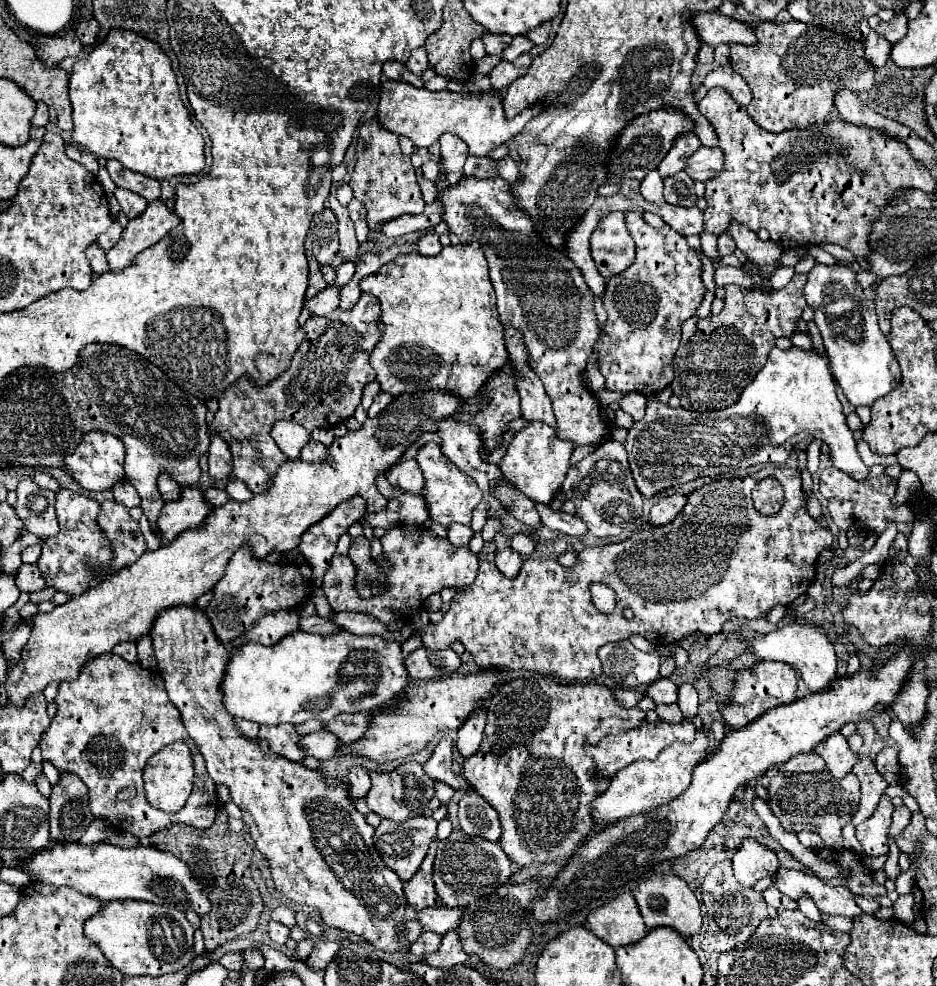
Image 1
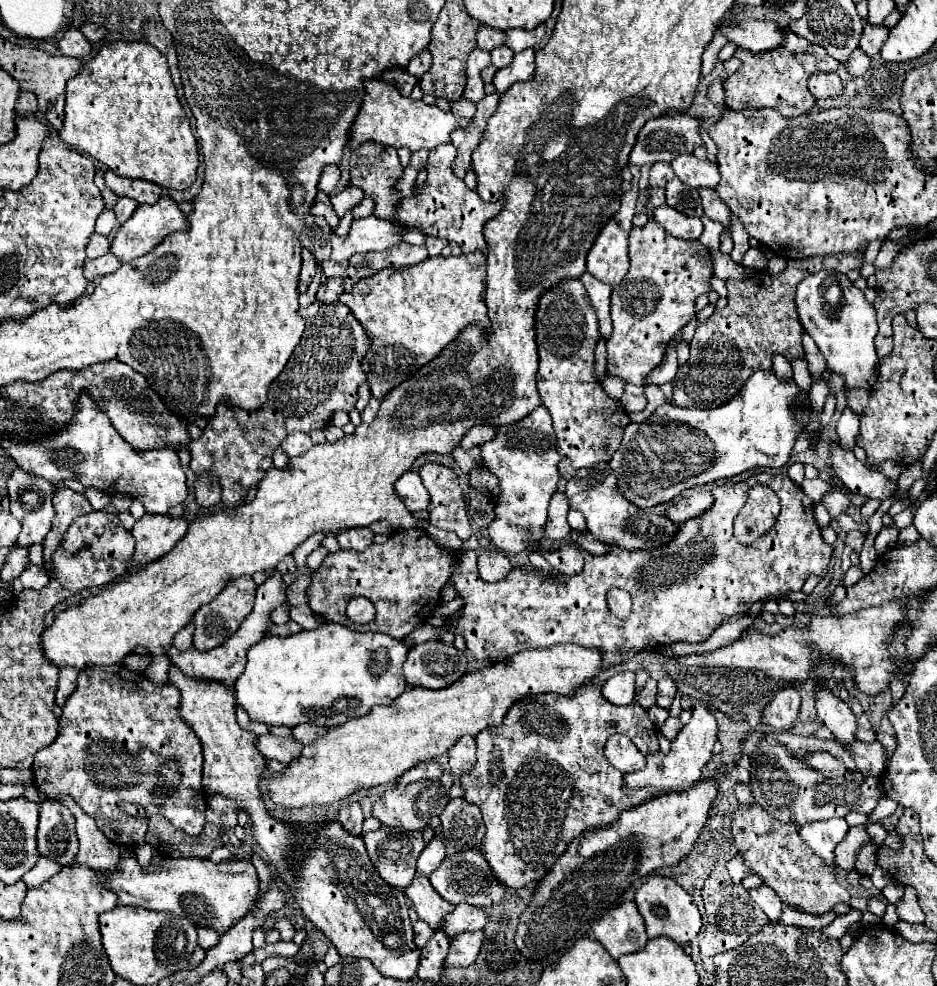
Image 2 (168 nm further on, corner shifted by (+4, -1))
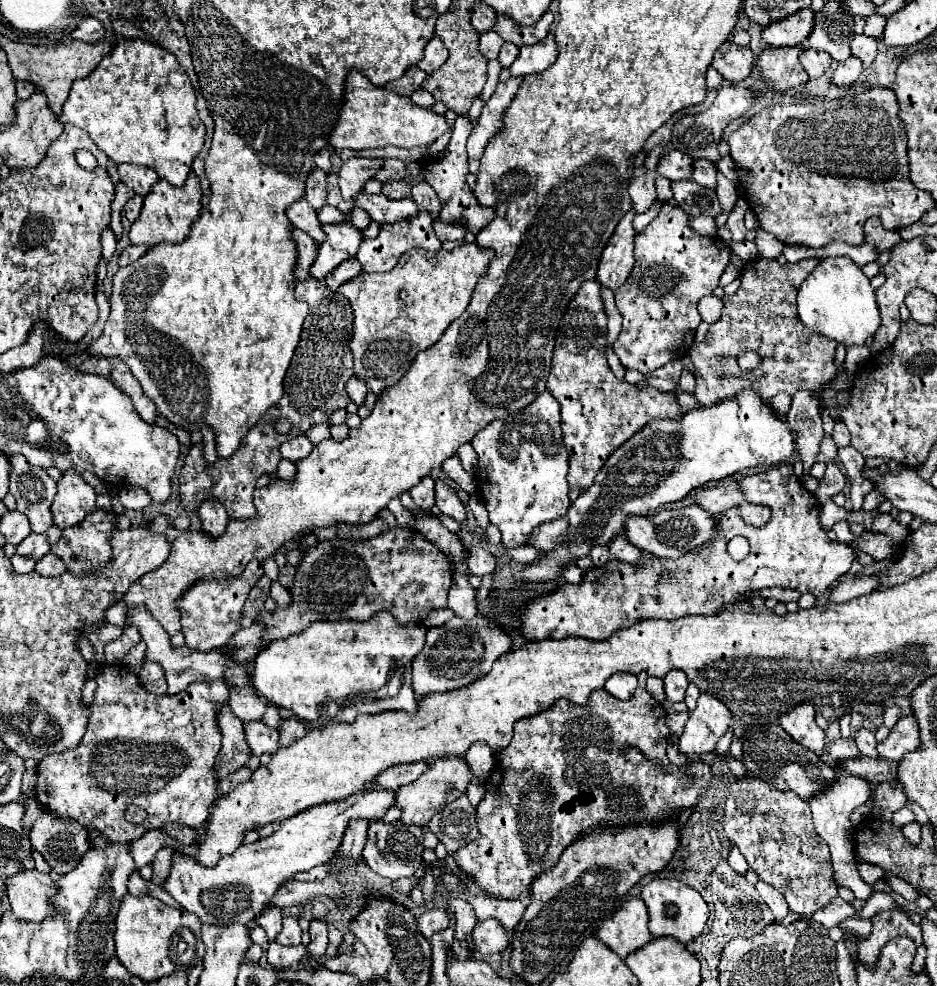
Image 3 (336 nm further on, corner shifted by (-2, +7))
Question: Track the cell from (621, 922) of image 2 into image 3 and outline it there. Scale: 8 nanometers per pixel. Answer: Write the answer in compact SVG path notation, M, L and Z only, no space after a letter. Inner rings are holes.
M629 898L611 918L599 926L597 938L605 942L613 952L617 952L619 958L627 958L627 954L639 950L651 940L647 924L649 912L645 902L641 898Z

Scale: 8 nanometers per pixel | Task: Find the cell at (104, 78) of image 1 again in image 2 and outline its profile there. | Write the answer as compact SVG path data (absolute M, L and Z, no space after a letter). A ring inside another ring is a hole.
M111 42L83 64L81 72L67 82L67 104L59 136L63 142L103 162L119 176L141 178L175 190L185 190L195 182L199 166L197 140L177 98L167 58L147 42Z

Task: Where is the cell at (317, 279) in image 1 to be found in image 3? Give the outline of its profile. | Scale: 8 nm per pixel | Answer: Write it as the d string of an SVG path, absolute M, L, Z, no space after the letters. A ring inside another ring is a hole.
M295 230L295 242L297 242L297 250L299 250L299 260L295 266L295 278L297 280L307 280L309 278L309 270L315 262L317 256L317 244L313 242L311 236L307 236L301 230Z

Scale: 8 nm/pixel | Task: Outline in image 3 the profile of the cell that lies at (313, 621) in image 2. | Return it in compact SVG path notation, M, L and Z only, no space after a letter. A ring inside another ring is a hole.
M279 582L271 584L271 598L279 604L279 608L289 608L291 602L293 602L291 592L287 588L283 588Z

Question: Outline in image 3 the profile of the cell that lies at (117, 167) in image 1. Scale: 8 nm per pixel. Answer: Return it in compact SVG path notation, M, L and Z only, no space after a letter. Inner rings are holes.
M119 164L117 172L119 172L119 180L139 196L147 196L147 192L159 180L159 174L153 172L153 168L147 168L147 166Z

